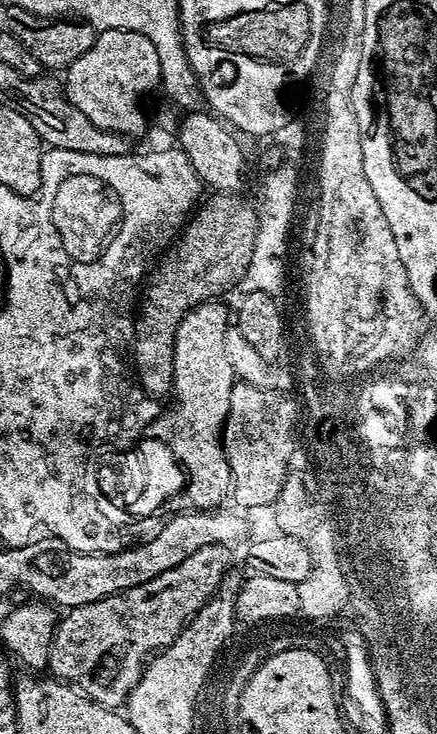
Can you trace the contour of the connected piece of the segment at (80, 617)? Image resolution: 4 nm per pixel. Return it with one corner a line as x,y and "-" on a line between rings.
202,546
202,550
194,550
190,558
178,562
178,566
172,568
171,575
176,576
172,592
163,592
166,580
165,577
159,576
150,578
150,582
142,582
142,586
134,586
98,602
90,602
86,606
65,611
56,625
56,634
52,637
52,652
48,655
51,675
75,686
97,704
103,704
113,710
119,709
127,701
132,687
140,680
141,671
149,657
169,648
179,639
180,632
187,626
188,621
221,591
220,583
229,572
224,566
224,552
220,552
220,548

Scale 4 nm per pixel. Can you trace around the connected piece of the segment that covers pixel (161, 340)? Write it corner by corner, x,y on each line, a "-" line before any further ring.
212,194
208,201
205,199
191,213
190,219
185,223
178,239
163,253
162,259
151,269
150,275
143,285
142,295
138,300
136,330
130,356
134,361
134,375
140,389
147,396
161,398
160,396
169,395
172,392
174,342
184,313
194,310
199,304
206,303
207,300
223,297
223,292
230,291
232,287
235,289
247,272
255,244
257,209
253,205
248,205
242,197
243,195
240,194

